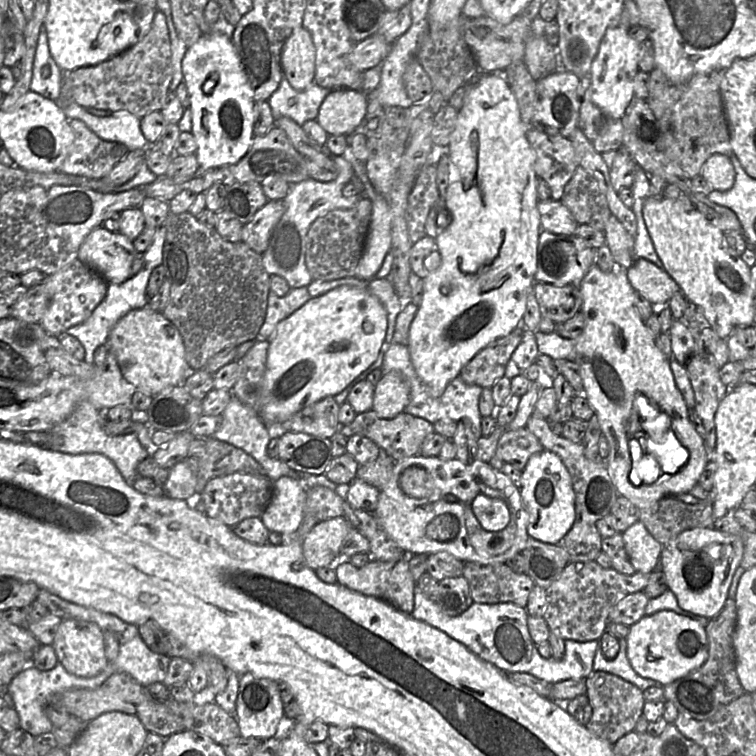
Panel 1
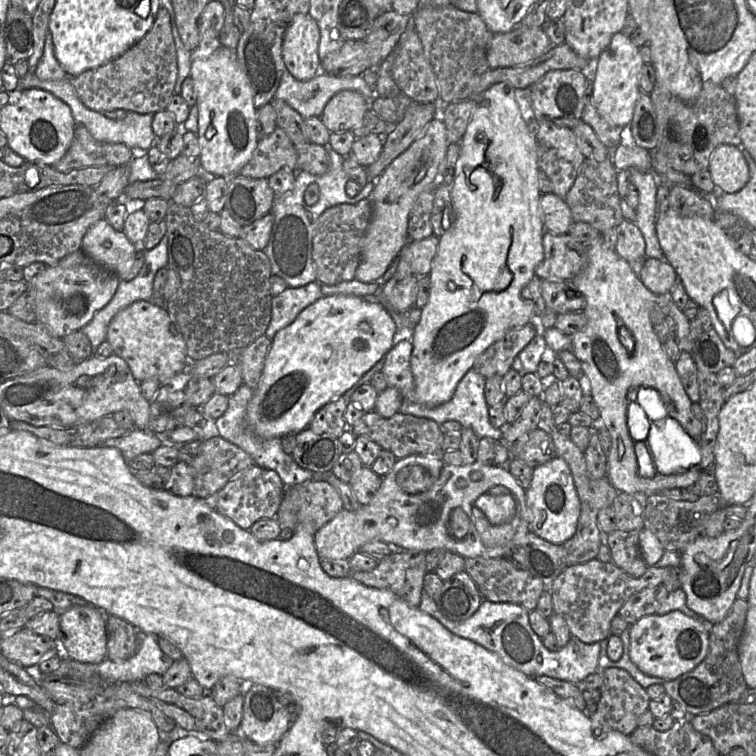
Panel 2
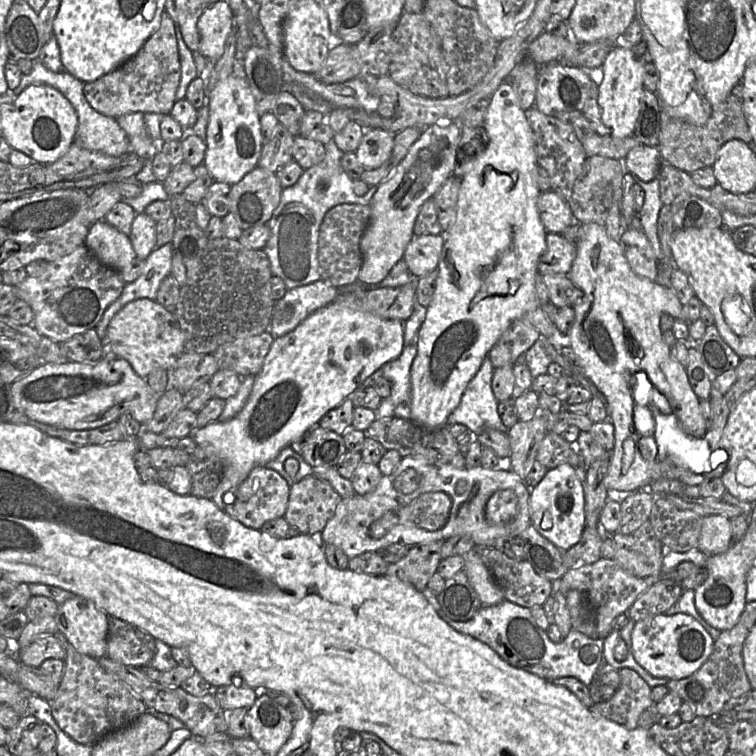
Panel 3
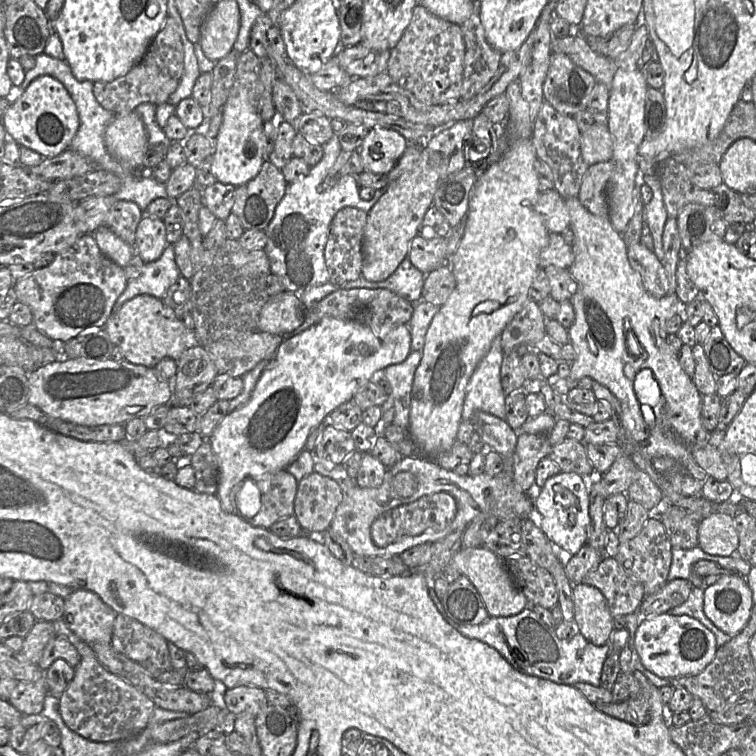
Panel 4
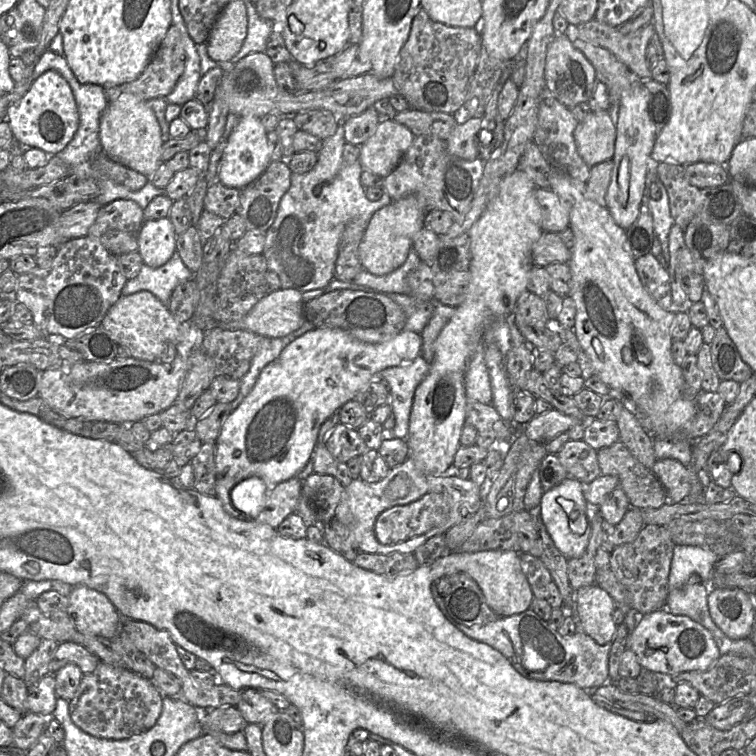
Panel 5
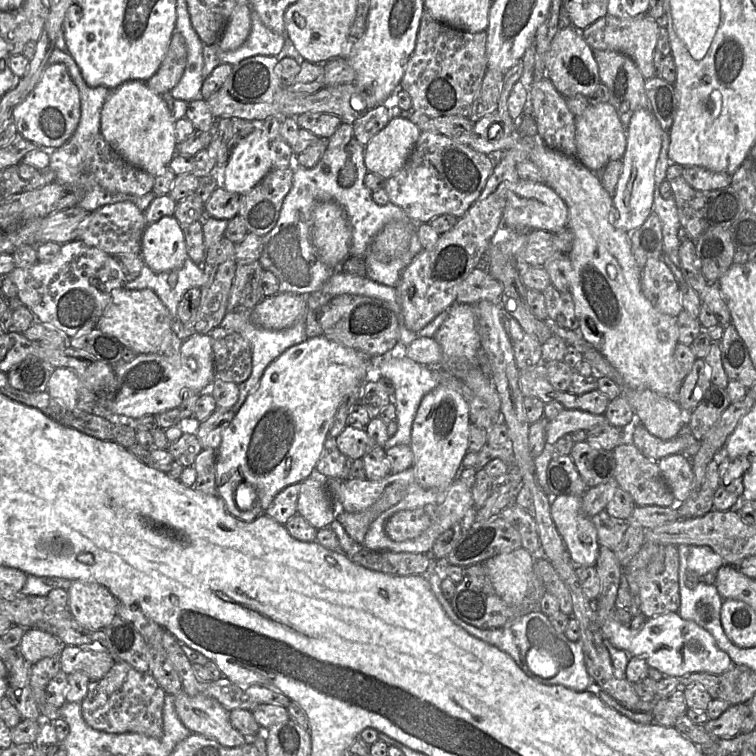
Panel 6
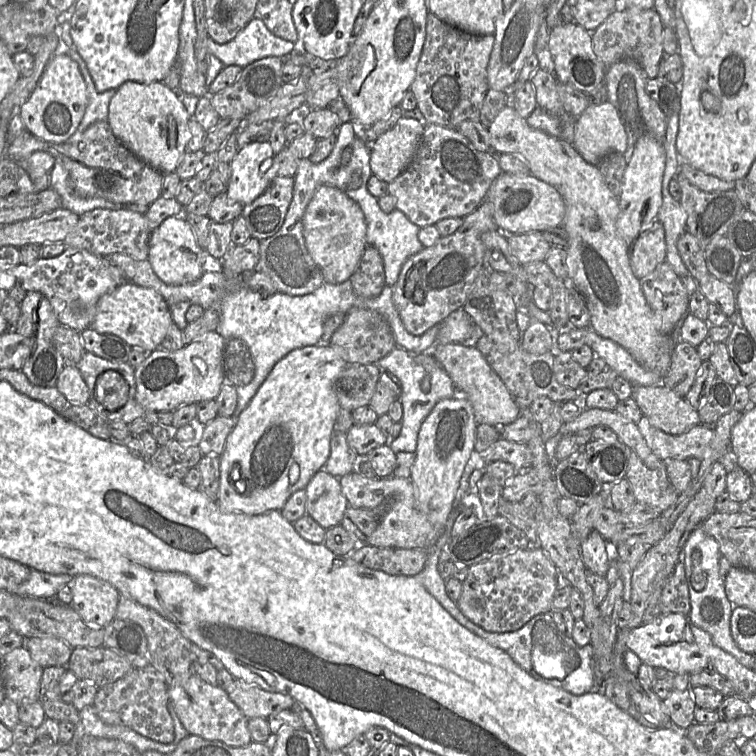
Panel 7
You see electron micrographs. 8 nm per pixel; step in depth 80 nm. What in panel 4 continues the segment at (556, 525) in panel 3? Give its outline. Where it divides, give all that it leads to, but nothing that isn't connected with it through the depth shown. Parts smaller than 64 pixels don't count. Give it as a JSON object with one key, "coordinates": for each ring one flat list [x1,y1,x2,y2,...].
{"coordinates":[[560,472,549,478,533,501,534,524,541,528,546,538,558,550,561,557,570,557,587,543,589,534,588,482,573,472]]}

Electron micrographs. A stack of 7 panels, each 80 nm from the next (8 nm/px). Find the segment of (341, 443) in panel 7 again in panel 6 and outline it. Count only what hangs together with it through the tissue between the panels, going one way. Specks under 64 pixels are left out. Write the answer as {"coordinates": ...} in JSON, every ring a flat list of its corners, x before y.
{"coordinates":[[327,437,316,465,316,471,326,478,346,480,351,475,351,462,337,447,336,438]]}

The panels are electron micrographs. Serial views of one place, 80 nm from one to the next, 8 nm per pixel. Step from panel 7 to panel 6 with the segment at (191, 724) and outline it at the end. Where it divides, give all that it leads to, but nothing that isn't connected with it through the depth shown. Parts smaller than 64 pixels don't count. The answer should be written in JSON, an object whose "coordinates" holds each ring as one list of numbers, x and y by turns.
{"coordinates":[[184,691,174,697,176,713,192,733,216,740,228,748,247,744,247,739,232,726,230,711,216,699,203,695,189,696]]}

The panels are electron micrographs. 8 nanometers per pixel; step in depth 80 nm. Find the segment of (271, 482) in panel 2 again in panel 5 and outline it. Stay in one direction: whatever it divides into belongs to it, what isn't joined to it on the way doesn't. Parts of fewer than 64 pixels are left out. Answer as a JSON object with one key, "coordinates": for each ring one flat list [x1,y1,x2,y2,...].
{"coordinates":[[298,477,280,482,270,491,266,487,264,507,255,520,276,529,287,516,295,512,301,495,302,482]]}

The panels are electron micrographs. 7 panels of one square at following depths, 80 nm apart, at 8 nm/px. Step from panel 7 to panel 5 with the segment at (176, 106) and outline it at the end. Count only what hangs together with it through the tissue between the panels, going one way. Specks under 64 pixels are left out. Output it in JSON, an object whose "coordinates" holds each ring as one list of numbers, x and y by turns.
{"coordinates":[[123,93,116,100,108,102,100,118,99,139,103,153,111,160,151,177,162,163,161,150,165,140,156,115,146,101,148,100,142,100,134,94]]}

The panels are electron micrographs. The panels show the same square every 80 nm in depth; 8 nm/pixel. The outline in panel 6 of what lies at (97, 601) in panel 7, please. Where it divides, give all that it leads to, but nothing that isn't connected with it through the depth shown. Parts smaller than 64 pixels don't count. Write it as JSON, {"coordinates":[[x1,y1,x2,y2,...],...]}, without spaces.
{"coordinates":[[75,580,67,591,68,611,85,628,104,630,117,615,119,601,103,585]]}

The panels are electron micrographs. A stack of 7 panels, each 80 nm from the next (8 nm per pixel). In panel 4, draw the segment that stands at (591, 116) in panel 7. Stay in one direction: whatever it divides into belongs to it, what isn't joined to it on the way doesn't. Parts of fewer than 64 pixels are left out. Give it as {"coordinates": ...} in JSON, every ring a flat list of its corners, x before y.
{"coordinates":[[594,122,588,130,581,133,580,149,584,161,589,166,611,160,613,156,613,142,607,124]]}

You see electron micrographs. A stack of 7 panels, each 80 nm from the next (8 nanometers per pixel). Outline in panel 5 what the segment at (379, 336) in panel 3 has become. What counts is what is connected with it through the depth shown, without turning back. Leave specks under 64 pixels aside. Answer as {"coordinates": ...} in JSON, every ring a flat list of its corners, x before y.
{"coordinates":[[324,327,316,328,305,334,295,338,291,341,279,354,279,356,266,365,252,388,251,392,244,398,241,404,228,416,223,423,219,436,215,442,215,465,216,465,216,497,222,502,222,505,227,513,232,516,243,517,243,515,236,510,231,501,231,490,242,480,249,477,261,478,267,489,270,491,275,485,286,481,297,474,306,466,311,458,318,441,318,434,322,424,328,420,334,413,336,413,341,406,350,400,353,400,358,392,364,388,366,384,374,379,379,372,388,367,406,365,412,362,416,357,421,355,422,338,419,333,403,329,398,335,387,342,378,344,368,344,361,342,341,329]]}

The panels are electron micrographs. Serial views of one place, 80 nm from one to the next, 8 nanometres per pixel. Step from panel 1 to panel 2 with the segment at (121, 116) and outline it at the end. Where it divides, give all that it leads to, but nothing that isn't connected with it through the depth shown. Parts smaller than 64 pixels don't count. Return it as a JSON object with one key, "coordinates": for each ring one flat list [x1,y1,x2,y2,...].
{"coordinates":[[30,72,19,78,16,90,23,92,30,88,40,88,51,92,54,96,65,102,71,109,73,118,77,124,87,128,92,137,100,142,121,143,135,150,137,153,147,152,158,140,152,130,152,120,154,114,139,114,128,112,125,118,121,120,109,119,102,113,87,108,78,97,69,77,59,81,39,79,35,72]]}

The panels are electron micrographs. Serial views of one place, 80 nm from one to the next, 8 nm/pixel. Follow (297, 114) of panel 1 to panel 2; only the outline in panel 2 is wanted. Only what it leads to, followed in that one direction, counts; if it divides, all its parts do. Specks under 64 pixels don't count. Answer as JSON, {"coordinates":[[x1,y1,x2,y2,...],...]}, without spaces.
{"coordinates":[[285,68,278,89,274,98,286,102,296,110,304,119,309,117,320,117,328,101,338,92,343,90,352,90,360,93,368,103,371,104,377,98,375,88,370,87,366,81,359,76,335,76,319,72,312,79,307,81,297,80]]}

